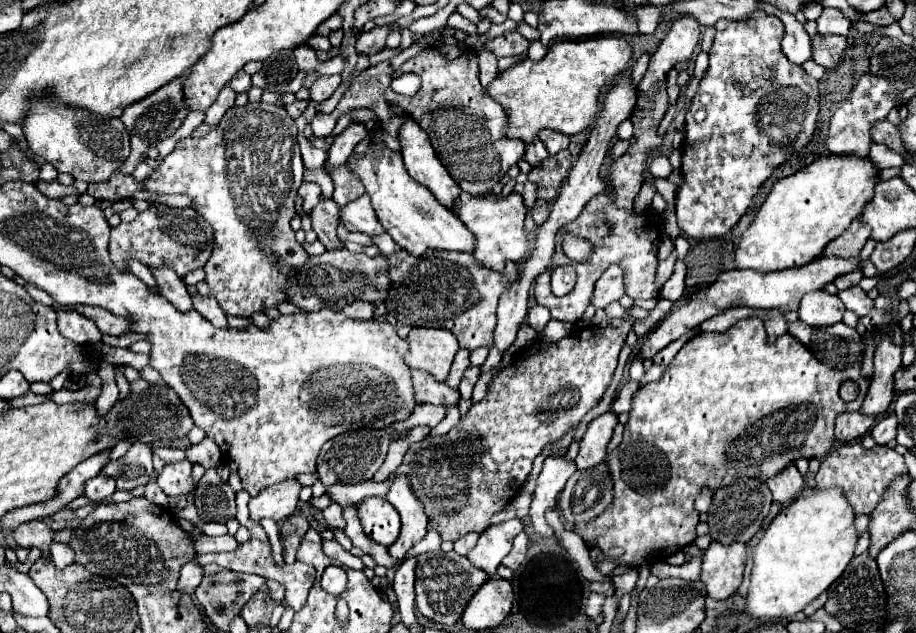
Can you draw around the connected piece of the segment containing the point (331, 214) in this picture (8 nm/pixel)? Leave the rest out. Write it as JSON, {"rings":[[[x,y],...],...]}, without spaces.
{"rings":[[[319,198],[319,204],[311,210],[311,222],[317,238],[321,244],[325,244],[327,250],[343,248],[343,242],[337,238],[337,216],[339,206],[333,202],[333,198]]]}

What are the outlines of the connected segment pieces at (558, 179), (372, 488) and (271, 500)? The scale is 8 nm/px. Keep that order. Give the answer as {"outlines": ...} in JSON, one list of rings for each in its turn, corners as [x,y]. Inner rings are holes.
{"outlines":[[[[569,150],[549,154],[547,160],[543,160],[543,164],[535,166],[529,172],[529,180],[537,182],[537,186],[539,186],[537,198],[541,198],[545,202],[555,200],[571,166],[573,166],[573,156],[569,154]]],[[[369,480],[369,482],[361,482],[361,484],[335,484],[327,490],[329,496],[333,496],[333,500],[337,504],[359,504],[363,498],[367,496],[379,496],[385,498],[387,496],[387,488],[391,486],[391,480],[385,480],[381,484]]],[[[283,480],[283,484],[275,484],[275,488],[265,488],[249,502],[251,520],[259,522],[261,518],[271,518],[279,522],[289,518],[297,510],[299,492],[301,484],[297,480]]]]}

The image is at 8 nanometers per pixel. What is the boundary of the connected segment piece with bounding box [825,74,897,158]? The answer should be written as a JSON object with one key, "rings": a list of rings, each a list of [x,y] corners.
{"rings":[[[873,74],[861,76],[861,80],[853,88],[851,96],[839,106],[839,110],[831,118],[825,148],[831,154],[857,154],[861,158],[867,156],[869,144],[871,144],[871,126],[875,122],[887,118],[889,110],[895,108],[895,96],[897,96],[897,90],[893,88],[891,80],[887,80],[883,76],[873,76]]]}

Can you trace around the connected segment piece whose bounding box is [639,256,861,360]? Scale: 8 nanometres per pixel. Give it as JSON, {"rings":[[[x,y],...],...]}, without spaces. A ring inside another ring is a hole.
{"rings":[[[815,258],[813,262],[799,266],[799,268],[789,268],[789,270],[777,270],[777,272],[757,272],[757,270],[729,270],[719,274],[719,278],[711,284],[705,286],[701,290],[697,290],[691,300],[687,300],[681,308],[677,308],[675,312],[671,312],[669,316],[663,318],[663,322],[645,338],[645,342],[641,344],[639,356],[641,360],[653,358],[661,348],[665,348],[667,344],[679,340],[683,334],[687,334],[689,330],[697,328],[703,320],[717,316],[721,310],[727,310],[731,306],[751,306],[751,308],[779,308],[781,312],[785,310],[797,310],[801,298],[807,292],[813,290],[821,290],[827,282],[833,282],[837,276],[845,274],[845,272],[853,272],[861,268],[861,260],[859,258]]]}

